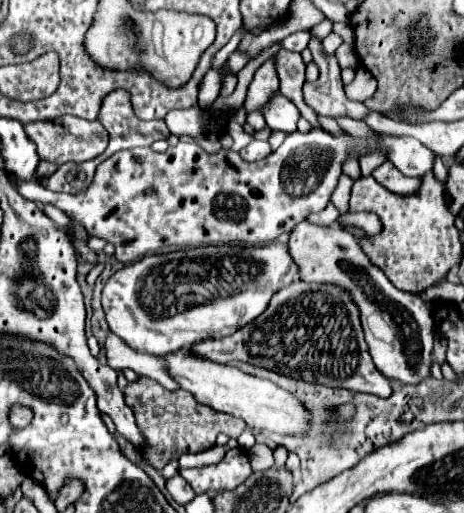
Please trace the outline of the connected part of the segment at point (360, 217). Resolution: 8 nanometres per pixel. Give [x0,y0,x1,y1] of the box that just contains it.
[339,213,381,235]

